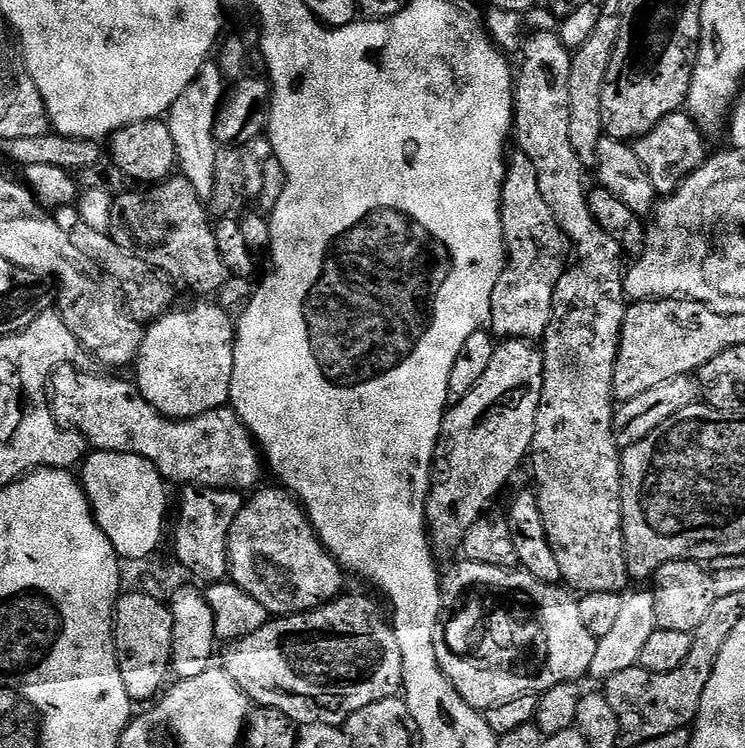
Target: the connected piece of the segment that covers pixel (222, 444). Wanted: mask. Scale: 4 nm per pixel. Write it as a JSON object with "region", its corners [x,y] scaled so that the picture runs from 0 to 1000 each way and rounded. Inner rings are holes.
{"region":[[[82,487],[67,504],[67,539],[70,541],[70,552],[75,560],[75,566],[82,572],[90,572],[98,578],[107,578],[115,584],[119,595],[130,604],[179,604],[191,612],[201,616],[208,626],[215,630],[215,635],[221,643],[230,644],[232,648],[240,650],[262,650],[266,652],[309,652],[313,655],[329,655],[328,652],[338,652],[333,655],[344,655],[350,651],[354,631],[357,636],[357,620],[352,614],[352,606],[338,586],[338,578],[322,563],[322,556],[310,543],[299,545],[289,545],[270,556],[262,556],[254,561],[231,561],[227,556],[220,556],[212,548],[207,548],[207,543],[201,543],[201,537],[196,537],[196,532],[191,532],[191,527],[183,513],[176,507],[172,508],[144,508],[140,503],[128,503],[123,497],[111,497],[111,491],[98,489],[95,487]]]}

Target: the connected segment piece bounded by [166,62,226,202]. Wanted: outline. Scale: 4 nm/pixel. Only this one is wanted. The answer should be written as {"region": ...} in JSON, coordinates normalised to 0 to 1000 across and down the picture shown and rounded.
{"region":[[[281,83],[239,126],[239,136],[223,151],[223,163],[228,168],[228,179],[234,183],[234,201],[240,234],[260,249],[266,265],[279,270],[287,259],[289,233],[287,217],[293,189],[290,186],[290,148],[303,127],[303,103],[295,95],[294,84]]]}

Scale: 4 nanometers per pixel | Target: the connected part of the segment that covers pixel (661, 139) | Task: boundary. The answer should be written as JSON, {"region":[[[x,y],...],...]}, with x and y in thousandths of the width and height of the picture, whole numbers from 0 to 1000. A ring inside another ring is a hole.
{"region":[[[914,147],[889,158],[878,174],[852,189],[851,197],[878,254],[887,263],[895,265],[913,251],[914,243],[932,227],[945,221],[953,207],[950,193],[945,189],[946,178],[922,148]]]}

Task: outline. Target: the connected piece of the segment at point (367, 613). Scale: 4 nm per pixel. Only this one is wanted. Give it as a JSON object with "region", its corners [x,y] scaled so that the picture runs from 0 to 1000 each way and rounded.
{"region":[[[459,794],[442,807],[435,807],[431,813],[423,813],[419,818],[409,818],[396,824],[379,824],[374,826],[361,828],[346,842],[341,842],[341,848],[328,850],[323,856],[313,856],[305,862],[306,866],[301,872],[301,884],[298,892],[301,897],[309,901],[309,906],[314,906],[314,912],[319,912],[319,917],[330,929],[340,943],[350,947],[366,947],[373,949],[381,957],[385,957],[391,967],[399,971],[409,968],[436,968],[444,973],[459,971],[466,965],[467,957],[475,955],[481,949],[486,949],[486,944],[497,944],[497,939],[513,939],[525,930],[536,932],[538,929],[542,908],[540,906],[540,869],[534,869],[534,853],[529,848],[522,825],[510,820],[510,813],[494,797],[467,797]]]}

